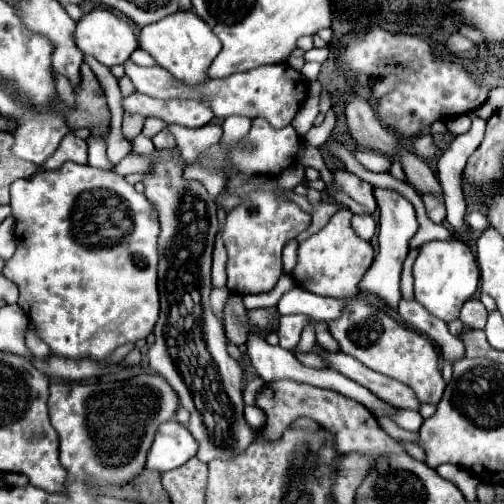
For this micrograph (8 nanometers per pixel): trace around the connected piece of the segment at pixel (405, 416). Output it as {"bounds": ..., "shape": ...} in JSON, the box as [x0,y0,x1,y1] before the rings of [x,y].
{"bounds":[392,408,422,432],"shape":[[[396,408],[396,414],[392,418],[400,428],[404,430],[410,430],[410,432],[418,432],[420,430],[420,424],[422,424],[422,416],[418,412],[412,412],[412,410],[402,410],[402,408]]]}

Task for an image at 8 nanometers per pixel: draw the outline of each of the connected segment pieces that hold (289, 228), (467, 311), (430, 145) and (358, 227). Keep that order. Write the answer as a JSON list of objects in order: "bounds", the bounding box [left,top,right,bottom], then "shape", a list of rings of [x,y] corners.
[{"bounds":[222,190,312,296],"shape":[[[254,190],[254,192],[242,194],[242,202],[228,212],[226,224],[222,228],[222,238],[228,250],[228,262],[226,262],[228,290],[234,294],[242,294],[242,296],[270,292],[282,276],[282,248],[286,246],[288,240],[294,240],[300,232],[304,232],[310,226],[310,222],[312,222],[312,216],[308,212],[304,212],[292,200],[282,198],[270,190]]]},{"bounds":[460,298,488,328],"shape":[[[478,298],[466,300],[462,306],[462,312],[460,312],[460,320],[468,328],[484,328],[486,316],[488,316],[488,310],[484,308],[484,304]]]},{"bounds":[414,136,442,158],"shape":[[[416,136],[414,140],[414,152],[420,158],[434,158],[438,154],[442,154],[442,148],[438,148],[432,140],[432,136]]]},{"bounds":[352,216,376,240],"shape":[[[354,216],[352,218],[352,228],[362,240],[370,240],[376,232],[376,222],[372,216]]]}]

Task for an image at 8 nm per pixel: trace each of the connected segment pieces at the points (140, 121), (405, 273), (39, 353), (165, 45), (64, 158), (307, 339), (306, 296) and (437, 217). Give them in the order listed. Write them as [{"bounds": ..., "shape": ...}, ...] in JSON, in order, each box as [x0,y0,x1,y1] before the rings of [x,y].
[{"bounds":[122,112,144,140],"shape":[[[124,112],[124,122],[122,122],[122,134],[128,138],[128,140],[134,140],[140,132],[142,132],[142,126],[144,126],[144,116],[140,114],[132,114],[132,112]]]},{"bounds":[400,250,418,298],"shape":[[[410,250],[409,254],[406,256],[406,260],[404,260],[404,266],[402,266],[402,282],[400,282],[400,290],[402,290],[402,296],[404,296],[404,298],[414,298],[412,268],[417,256],[418,250]]]},{"bounds":[26,332,52,358],"shape":[[[32,332],[30,334],[26,334],[26,346],[28,346],[28,350],[30,350],[30,354],[34,356],[34,358],[48,358],[52,352],[50,352],[50,348],[48,348],[48,344],[46,342],[40,342],[38,340],[38,336],[34,336]]]},{"bounds":[138,10,222,84],"shape":[[[178,10],[158,20],[156,24],[144,26],[140,32],[138,44],[142,50],[146,50],[156,58],[158,66],[166,68],[172,76],[176,76],[186,84],[204,82],[208,78],[206,70],[210,62],[216,58],[216,54],[222,48],[222,42],[216,38],[212,28],[200,16],[196,16],[194,10]]]},{"bounds":[42,134,88,170],"shape":[[[66,134],[60,142],[58,150],[42,164],[44,170],[58,170],[64,162],[76,162],[76,164],[88,164],[88,144],[74,134]]]},{"bounds":[294,318,316,354],"shape":[[[310,318],[308,324],[303,329],[298,346],[294,348],[294,354],[296,352],[308,352],[308,350],[312,350],[316,346],[315,324],[316,322]]]},{"bounds":[276,286,344,322],"shape":[[[294,286],[292,290],[282,294],[276,308],[280,314],[306,314],[306,316],[312,316],[314,320],[322,322],[322,320],[334,320],[336,316],[340,316],[340,312],[344,308],[344,300],[322,298],[300,286]]]},{"bounds":[422,194,446,224],"shape":[[[422,194],[422,200],[424,200],[424,204],[426,204],[428,218],[430,218],[434,224],[444,224],[444,220],[446,220],[444,202],[442,202],[436,194]]]}]

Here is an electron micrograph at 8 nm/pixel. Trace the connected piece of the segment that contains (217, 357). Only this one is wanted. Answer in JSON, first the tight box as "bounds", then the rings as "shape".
{"bounds":[144,147,254,462],"shape":[[[177,147],[170,149],[174,160],[160,162],[150,168],[148,174],[144,174],[144,196],[154,206],[158,220],[160,220],[160,268],[158,268],[158,286],[160,286],[160,318],[154,328],[156,342],[148,350],[148,364],[154,372],[164,376],[172,388],[176,390],[180,404],[190,412],[188,430],[200,444],[198,458],[202,462],[210,462],[214,458],[228,460],[236,452],[242,452],[252,442],[254,430],[244,420],[244,402],[242,402],[242,368],[238,362],[228,354],[226,350],[226,330],[224,322],[212,312],[210,308],[210,292],[212,292],[212,248],[214,248],[214,236],[218,232],[218,220],[216,220],[216,202],[208,196],[208,192],[196,184],[186,182],[182,178],[182,168],[176,158],[180,158],[180,150]]]}

